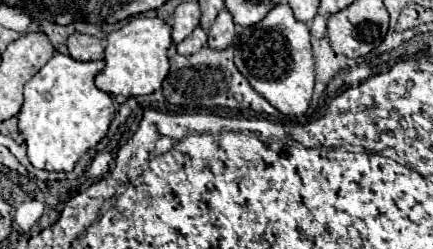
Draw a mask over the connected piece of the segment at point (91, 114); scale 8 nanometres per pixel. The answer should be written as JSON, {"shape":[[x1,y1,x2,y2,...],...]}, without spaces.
{"shape":[[56,52,46,66,24,84,24,104,18,114,18,128,26,140,28,160,34,168,72,172,80,156,106,136,118,102,114,96,94,86,94,76,102,68,102,60,78,62,68,54]]}

